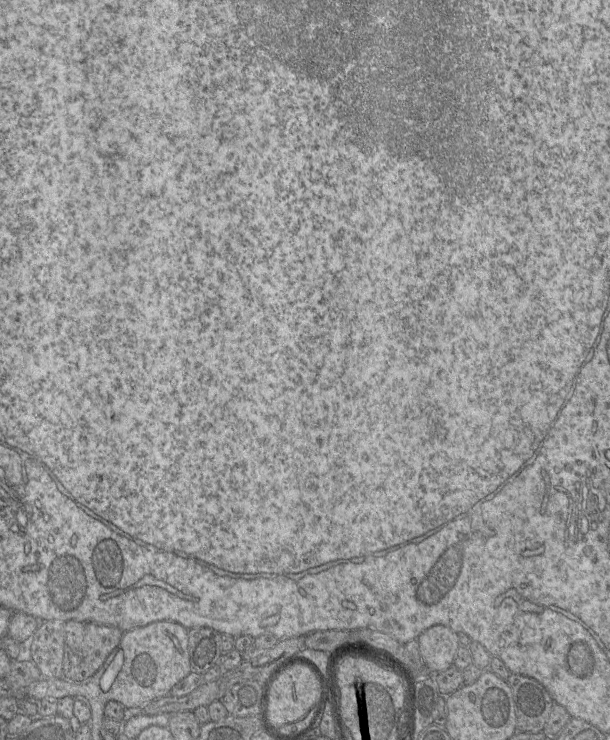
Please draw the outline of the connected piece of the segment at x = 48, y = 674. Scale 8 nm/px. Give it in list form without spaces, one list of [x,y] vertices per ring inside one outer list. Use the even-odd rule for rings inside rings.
[[[43,621],[32,635],[30,655],[42,679],[63,677],[65,622]]]

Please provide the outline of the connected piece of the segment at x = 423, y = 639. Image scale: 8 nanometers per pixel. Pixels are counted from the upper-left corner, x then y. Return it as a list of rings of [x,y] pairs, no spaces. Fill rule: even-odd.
[[[438,624],[423,631],[417,640],[422,660],[430,674],[445,671],[453,665],[460,647],[457,632]]]

